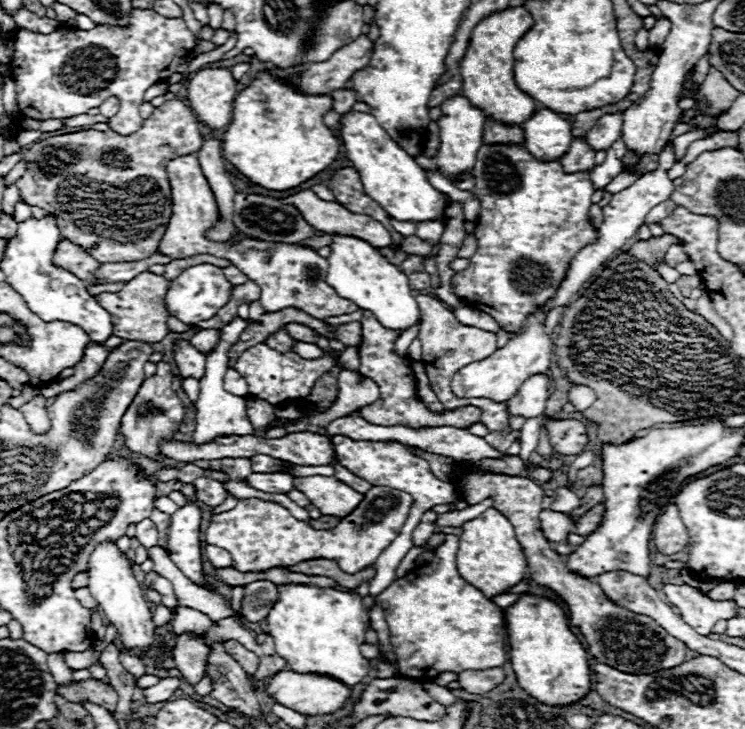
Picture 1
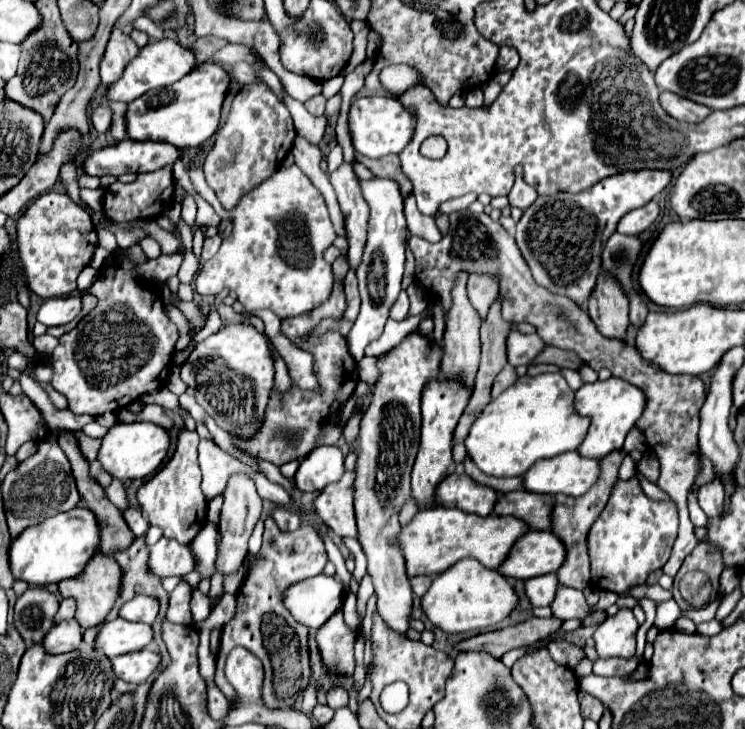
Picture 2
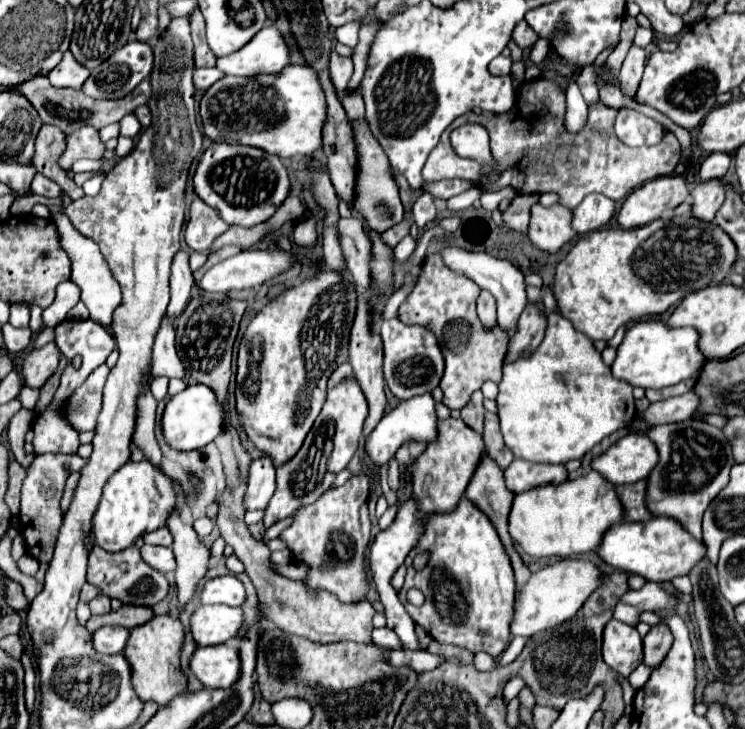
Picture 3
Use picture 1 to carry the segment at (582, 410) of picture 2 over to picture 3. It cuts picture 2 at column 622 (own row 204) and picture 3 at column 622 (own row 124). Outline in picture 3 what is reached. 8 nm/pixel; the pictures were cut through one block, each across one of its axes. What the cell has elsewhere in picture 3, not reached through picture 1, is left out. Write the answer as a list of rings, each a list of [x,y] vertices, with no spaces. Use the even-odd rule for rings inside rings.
[[[640,320],[632,324],[622,340],[622,346],[616,350],[616,360],[612,364],[612,376],[632,384],[648,388],[666,388],[688,380],[704,366],[704,356],[696,348],[698,332],[694,328],[674,328],[668,330],[664,322],[656,320]]]

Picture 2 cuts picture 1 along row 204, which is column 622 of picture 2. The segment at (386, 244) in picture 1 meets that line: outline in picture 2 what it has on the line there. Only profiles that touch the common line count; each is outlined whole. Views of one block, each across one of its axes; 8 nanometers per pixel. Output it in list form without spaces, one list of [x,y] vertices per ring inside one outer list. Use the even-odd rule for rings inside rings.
[[[606,272],[598,276],[598,284],[588,300],[588,316],[602,336],[628,342],[628,298],[620,284]]]

